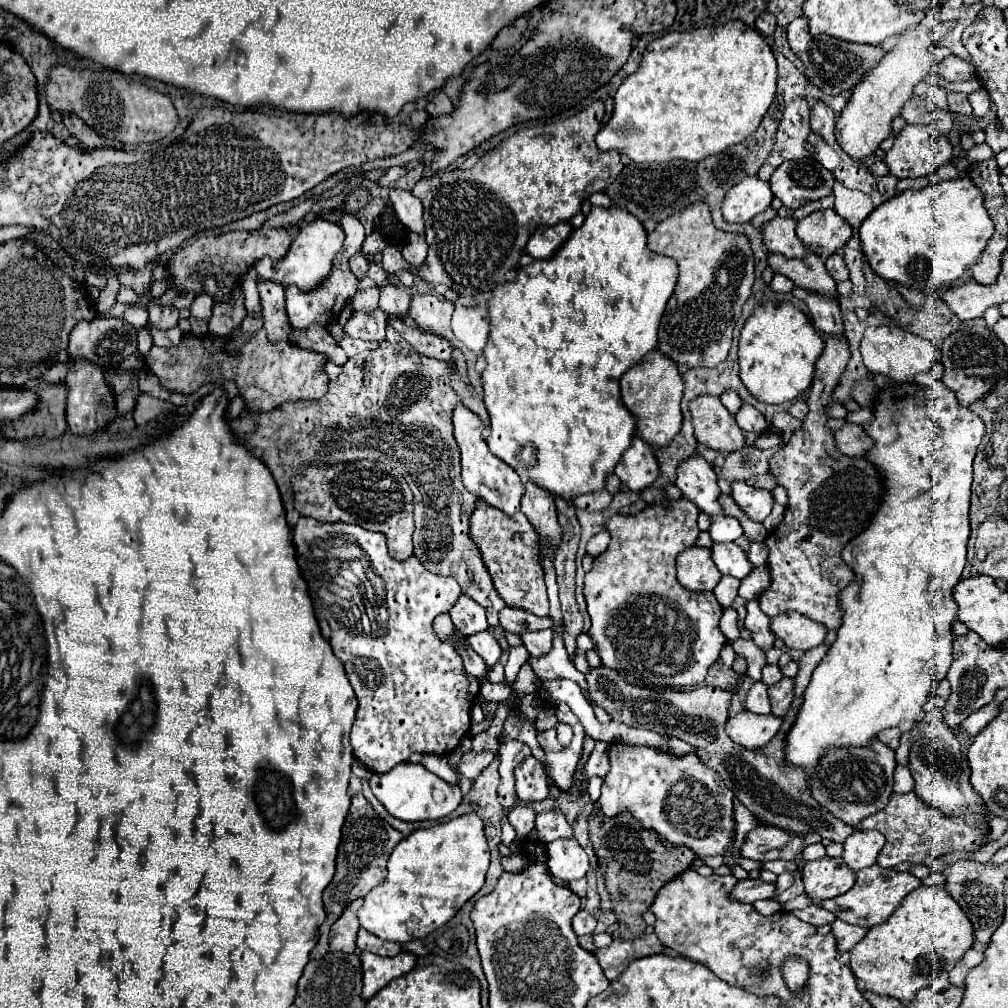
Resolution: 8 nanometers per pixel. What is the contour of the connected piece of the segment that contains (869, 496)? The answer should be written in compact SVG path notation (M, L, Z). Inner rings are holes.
M825 338L825 350L815 364L807 400L809 412L803 426L793 432L791 440L779 448L769 462L777 482L787 488L789 506L785 510L785 520L767 536L767 564L773 580L759 596L761 610L771 618L779 616L779 612L795 610L811 620L823 622L829 630L841 626L839 592L853 582L853 572L841 560L841 550L869 526L885 492L879 468L867 458L841 456L833 432L827 428L827 408L849 358L851 352L847 340Z

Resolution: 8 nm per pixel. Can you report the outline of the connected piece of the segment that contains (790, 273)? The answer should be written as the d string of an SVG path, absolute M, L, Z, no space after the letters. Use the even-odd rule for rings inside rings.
M807 252L805 258L785 258L781 254L769 254L769 266L773 272L779 272L795 282L795 286L805 288L807 292L817 292L823 296L837 298L835 280L827 274L825 262L813 252Z

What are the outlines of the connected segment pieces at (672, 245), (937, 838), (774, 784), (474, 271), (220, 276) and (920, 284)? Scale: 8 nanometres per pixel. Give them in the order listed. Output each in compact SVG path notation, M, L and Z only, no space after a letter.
M693 202L681 212L659 222L649 234L647 246L663 256L671 256L679 264L679 280L673 296L669 298L667 310L659 326L659 350L673 358L681 368L693 366L717 366L723 362L731 348L731 332L741 316L741 306L751 294L753 286L753 252L751 242L745 234L727 234L713 226L709 206L705 202Z
M915 792L907 794L891 794L887 806L865 818L861 822L863 830L877 830L881 832L887 842L877 856L877 864L883 868L895 868L901 862L913 862L913 864L929 864L933 858L949 854L949 852L973 852L981 846L981 840L985 836L985 828L977 830L969 824L965 824L961 818L947 818L931 804L925 804L921 798L915 796Z
M819 644L817 648L811 648L803 654L799 660L799 672L795 676L795 700L789 708L789 712L783 718L783 726L777 732L777 736L759 750L749 750L739 744L735 744L725 734L725 720L727 720L727 708L731 700L731 690L721 688L709 688L701 686L695 690L669 690L669 688L645 688L645 686L633 686L625 682L625 678L605 666L589 668L585 674L587 686L589 686L589 698L603 710L611 714L613 720L623 722L633 728L647 728L655 732L663 732L675 738L681 738L697 748L697 756L711 768L715 768L721 778L725 780L727 788L735 792L735 798L739 798L759 820L771 824L789 828L801 836L805 834L819 834L821 838L827 838L831 842L843 842L847 836L851 836L855 830L849 828L849 824L843 824L843 820L837 820L827 808L821 808L813 796L809 796L809 774L801 768L791 768L783 762L783 740L787 730L791 728L797 708L803 700L803 692L809 684L811 672L815 666L823 660L827 654L829 644Z
M597 100L567 120L531 126L509 136L475 164L475 174L473 170L453 170L421 178L413 186L413 196L421 198L425 208L429 256L419 276L431 284L445 284L465 296L493 290L507 270L519 266L529 236L537 228L555 226L561 220L569 222L581 210L583 198L603 192L623 170L619 152L601 152L595 144L595 136L603 126L603 116L603 102Z
M237 230L237 232L213 236L213 238L199 238L193 244L177 250L171 256L171 260L167 264L167 272L169 272L169 282L173 284L173 288L169 288L161 298L153 298L153 296L143 298L143 296L137 296L131 288L121 288L117 300L125 306L137 306L145 300L143 302L145 306L149 306L149 304L175 306L177 310L189 308L199 294L209 294L215 302L229 302L231 294L239 286L239 278L249 268L253 268L255 262L259 262L267 256L271 260L285 258L285 252L289 250L289 244L291 244L291 238L285 230L271 230L271 232L261 232L261 230L241 232L241 230Z
M969 178L941 180L921 190L905 190L877 206L859 228L863 254L867 256L871 270L883 280L895 280L919 292L933 292L939 286L947 286L961 278L963 272L979 260L991 234L993 222L983 206L983 194Z

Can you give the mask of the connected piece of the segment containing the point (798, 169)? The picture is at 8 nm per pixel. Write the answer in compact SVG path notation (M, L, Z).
M813 158L783 162L769 180L771 192L785 208L799 208L805 202L821 200L833 192L835 176Z

